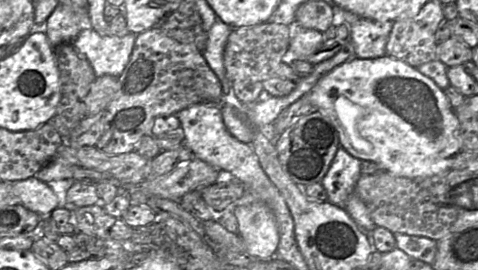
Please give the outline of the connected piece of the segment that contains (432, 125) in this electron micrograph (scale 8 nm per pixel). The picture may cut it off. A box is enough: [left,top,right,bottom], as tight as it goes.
[306,55,461,178]

